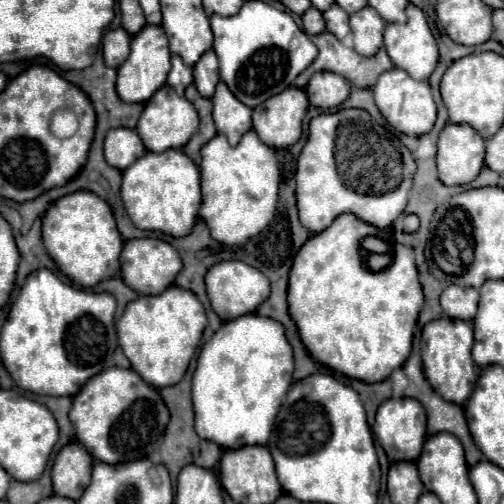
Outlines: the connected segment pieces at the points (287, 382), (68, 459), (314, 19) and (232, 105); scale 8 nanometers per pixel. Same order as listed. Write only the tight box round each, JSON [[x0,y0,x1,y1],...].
[[192,313,294,449],[52,443,94,501],[302,7,326,35],[212,81,252,147]]

